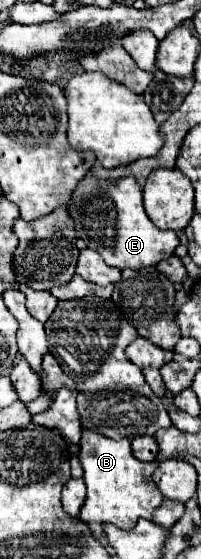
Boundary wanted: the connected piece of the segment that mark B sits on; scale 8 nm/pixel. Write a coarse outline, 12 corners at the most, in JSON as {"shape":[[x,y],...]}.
{"shape":[[85,429],[79,459],[87,499],[79,517],[103,543],[151,519],[163,495],[159,463],[135,459],[129,439]]}

